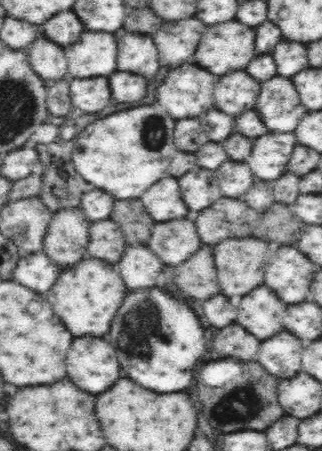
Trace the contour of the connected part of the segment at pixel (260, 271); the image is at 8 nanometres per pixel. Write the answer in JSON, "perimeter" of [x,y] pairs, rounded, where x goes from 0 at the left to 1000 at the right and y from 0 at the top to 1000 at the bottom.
{"perimeter":[[[711,528],[661,550],[674,616],[699,656],[761,656],[817,630],[823,581],[835,581],[835,541],[811,528]]]}

